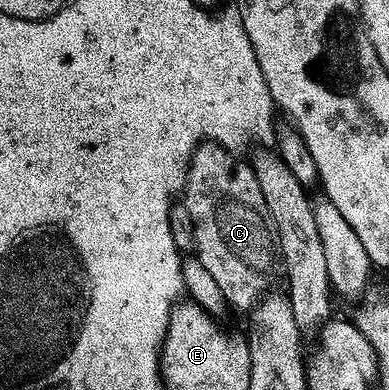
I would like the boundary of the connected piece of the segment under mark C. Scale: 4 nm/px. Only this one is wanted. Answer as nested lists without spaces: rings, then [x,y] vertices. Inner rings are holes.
[[[203,142],[199,144],[198,149],[192,154],[190,159],[190,165],[186,171],[186,187],[184,189],[184,203],[188,206],[188,214],[192,218],[194,223],[194,233],[196,234],[196,257],[203,264],[205,269],[212,274],[213,281],[220,286],[220,290],[223,291],[224,298],[227,305],[231,309],[243,308],[243,310],[249,310],[266,295],[270,284],[270,271],[273,270],[274,264],[276,268],[276,237],[273,227],[270,223],[270,215],[268,214],[268,206],[264,206],[264,194],[260,194],[260,182],[256,182],[256,174],[253,167],[249,163],[246,164],[235,153],[229,152],[226,148],[222,148],[219,144],[213,142]]]

